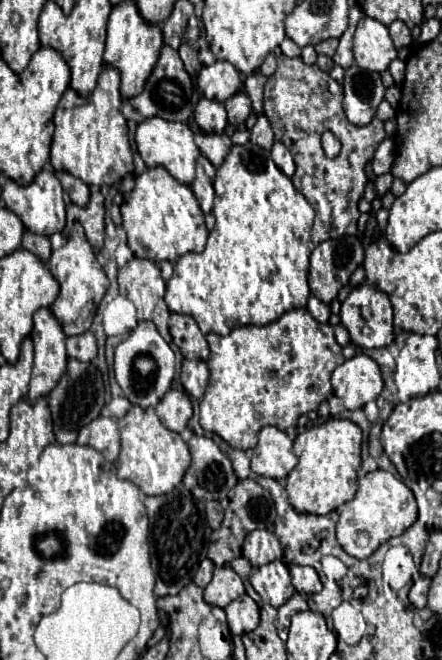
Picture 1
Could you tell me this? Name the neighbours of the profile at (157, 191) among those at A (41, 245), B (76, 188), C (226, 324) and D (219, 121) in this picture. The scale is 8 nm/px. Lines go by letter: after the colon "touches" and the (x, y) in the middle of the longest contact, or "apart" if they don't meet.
A: apart
B: apart
C: touches (194, 251)
D: apart

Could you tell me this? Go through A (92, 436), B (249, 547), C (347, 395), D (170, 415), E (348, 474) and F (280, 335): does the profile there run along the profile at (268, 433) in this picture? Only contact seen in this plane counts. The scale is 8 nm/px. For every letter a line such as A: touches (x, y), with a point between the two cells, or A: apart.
A: apart
B: apart
C: apart
D: apart
E: touches (297, 460)
F: touches (264, 427)

